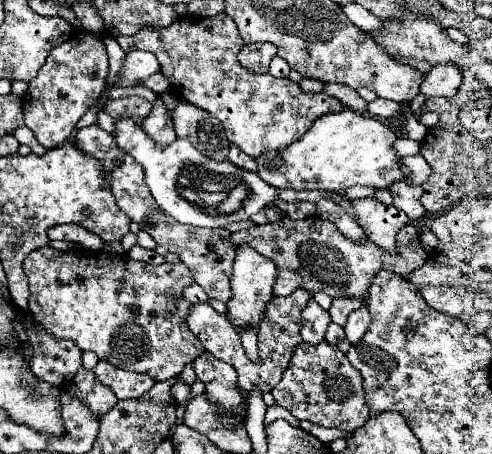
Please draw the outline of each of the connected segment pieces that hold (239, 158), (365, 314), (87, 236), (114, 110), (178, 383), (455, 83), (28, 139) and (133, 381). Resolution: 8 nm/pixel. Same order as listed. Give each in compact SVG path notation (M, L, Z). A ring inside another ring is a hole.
M233 143L229 145L229 159L231 159L231 163L235 163L235 165L239 165L239 167L243 167L243 169L251 169L251 171L257 169L255 159L249 157L247 153L243 153L243 151L241 151L239 147L235 147Z
M363 305L361 309L353 311L345 323L345 335L351 343L357 343L369 329L369 311L367 311L367 305Z
M75 223L53 225L53 227L47 231L47 235L49 235L50 240L73 242L91 251L100 251L104 243L99 236Z
M123 97L109 103L105 111L113 117L121 117L121 113L131 113L131 117L135 117L135 121L141 123L143 117L147 117L147 113L151 111L151 103L141 97Z
M175 377L175 383L171 387L171 397L177 401L177 403L185 403L191 395L191 385L187 385L181 377Z
M455 65L433 67L421 83L421 93L427 97L453 97L461 85L461 71Z
M17 127L15 129L15 137L17 137L17 141L19 143L25 143L25 145L29 145L31 147L31 151L33 153L37 153L37 155L43 155L47 149L41 149L41 145L37 143L37 139L35 139L35 135L31 133L31 129L29 127Z
M107 361L97 363L95 375L99 377L99 381L109 385L119 399L137 399L155 385L155 379L151 375L117 369L117 367L109 365Z

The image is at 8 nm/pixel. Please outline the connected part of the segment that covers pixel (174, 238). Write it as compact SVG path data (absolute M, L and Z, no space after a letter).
M89 125L77 131L77 139L75 143L79 145L79 149L85 149L87 153L91 153L95 159L99 159L103 163L103 167L107 171L111 171L109 183L111 183L111 191L117 199L117 207L137 225L141 225L143 231L147 231L157 245L163 245L169 249L169 253L179 255L179 259L189 267L189 271L193 273L195 283L199 283L205 293L209 295L209 299L219 299L223 303L231 301L231 271L233 271L233 261L235 261L235 245L231 243L231 233L227 229L205 229L205 227L191 227L191 225L181 225L177 223L173 217L169 217L167 213L163 213L163 209L159 209L159 205L155 203L155 199L151 197L145 179L143 179L143 167L127 153L123 153L113 139L101 139L103 135L111 135L107 131L103 131L99 125Z

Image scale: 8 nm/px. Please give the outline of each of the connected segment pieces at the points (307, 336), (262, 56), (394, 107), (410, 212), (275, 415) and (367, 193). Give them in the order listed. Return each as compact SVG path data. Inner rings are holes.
M313 299L303 309L303 325L301 325L301 337L303 341L311 345L319 345L325 341L325 331L331 323L329 311L319 307Z
M251 43L241 49L239 61L241 65L247 65L247 69L255 73L265 73L275 53L277 53L277 47L271 43Z
M375 99L373 103L369 103L369 113L379 119L391 119L401 113L401 105L389 99Z
M403 165L403 173L405 179L391 185L391 193L393 193L393 205L401 211L407 213L409 221L415 221L419 217L425 215L425 207L421 205L419 197L421 197L421 187L417 185L407 185L407 167Z
M273 405L273 407L267 407L267 415L265 415L265 427L269 427L273 421L277 421L277 419L285 419L285 421L289 421L291 425L295 425L295 427L299 427L299 421L287 411L287 409L283 409L283 407L279 407L279 405Z
M349 187L349 189L345 191L345 195L347 195L349 199L365 199L365 197L371 197L375 191L377 191L377 189L371 189L371 187Z

